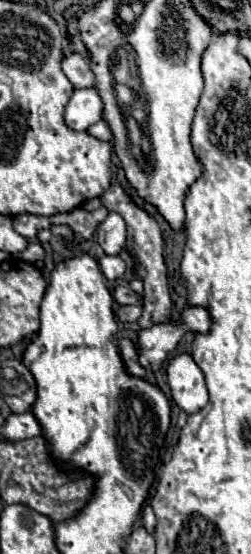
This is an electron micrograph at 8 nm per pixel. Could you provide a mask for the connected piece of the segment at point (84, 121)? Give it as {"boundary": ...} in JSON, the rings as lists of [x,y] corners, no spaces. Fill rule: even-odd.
{"boundary":[[[84,88],[84,90],[74,90],[68,106],[66,106],[66,124],[74,130],[88,130],[92,124],[96,124],[102,118],[102,98],[98,90]]]}

